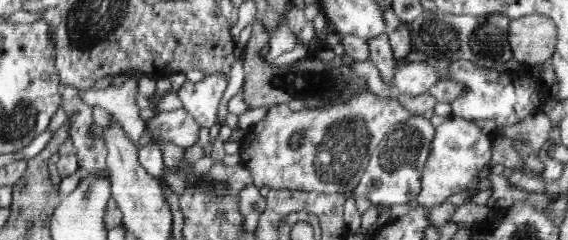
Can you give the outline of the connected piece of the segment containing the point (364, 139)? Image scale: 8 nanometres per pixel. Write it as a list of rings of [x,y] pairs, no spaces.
[[[368,89],[347,101],[297,112],[283,103],[269,107],[261,121],[247,128],[241,139],[240,164],[249,170],[258,189],[270,186],[275,190],[353,195],[381,139],[409,117],[411,113],[395,95],[381,98]]]

